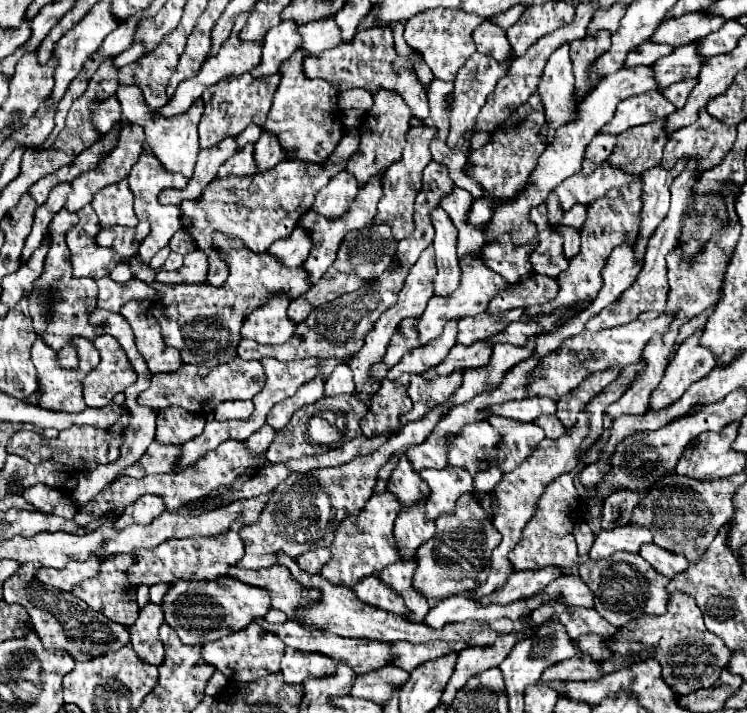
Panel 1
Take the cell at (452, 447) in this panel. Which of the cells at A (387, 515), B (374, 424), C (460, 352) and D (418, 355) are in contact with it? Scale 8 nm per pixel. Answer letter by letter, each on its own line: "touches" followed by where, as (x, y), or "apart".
A: apart
B: apart
C: apart
D: apart

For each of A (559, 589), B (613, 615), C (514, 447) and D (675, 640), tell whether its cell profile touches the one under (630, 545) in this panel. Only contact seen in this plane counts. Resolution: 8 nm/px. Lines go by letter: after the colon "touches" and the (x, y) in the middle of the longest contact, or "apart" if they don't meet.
A: apart
B: touches (612, 554)
C: apart
D: apart

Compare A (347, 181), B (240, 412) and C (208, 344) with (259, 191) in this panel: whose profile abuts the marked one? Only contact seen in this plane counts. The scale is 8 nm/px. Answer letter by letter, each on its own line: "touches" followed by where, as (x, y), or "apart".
A: touches (324, 186)
B: apart
C: touches (223, 261)

